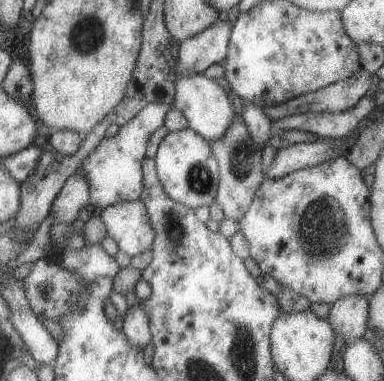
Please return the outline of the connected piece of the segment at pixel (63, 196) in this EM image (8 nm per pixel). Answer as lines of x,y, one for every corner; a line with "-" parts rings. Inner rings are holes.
79,170
67,178
65,185
51,204
54,224
72,224
80,209
90,208
89,184

